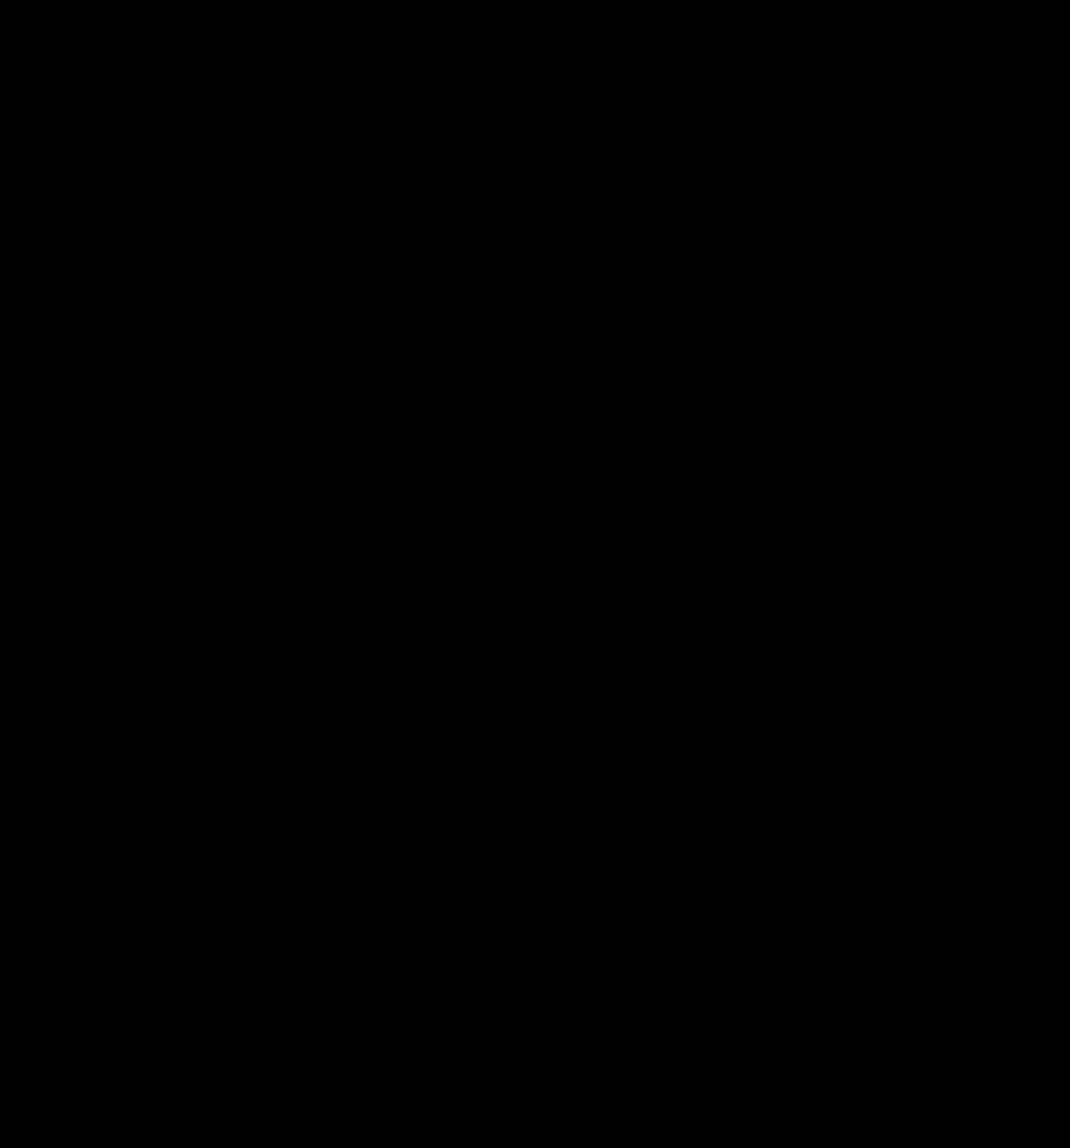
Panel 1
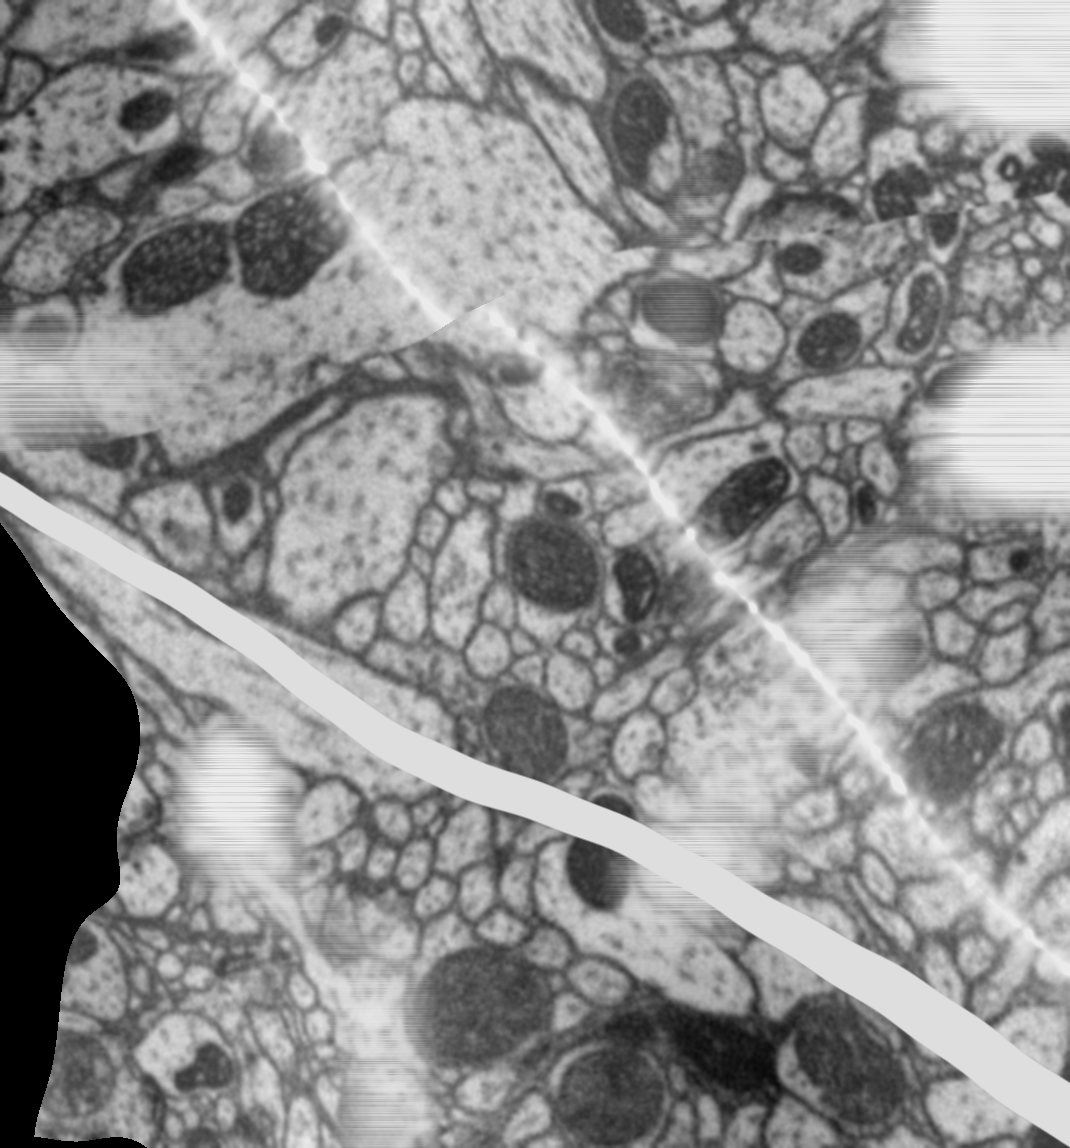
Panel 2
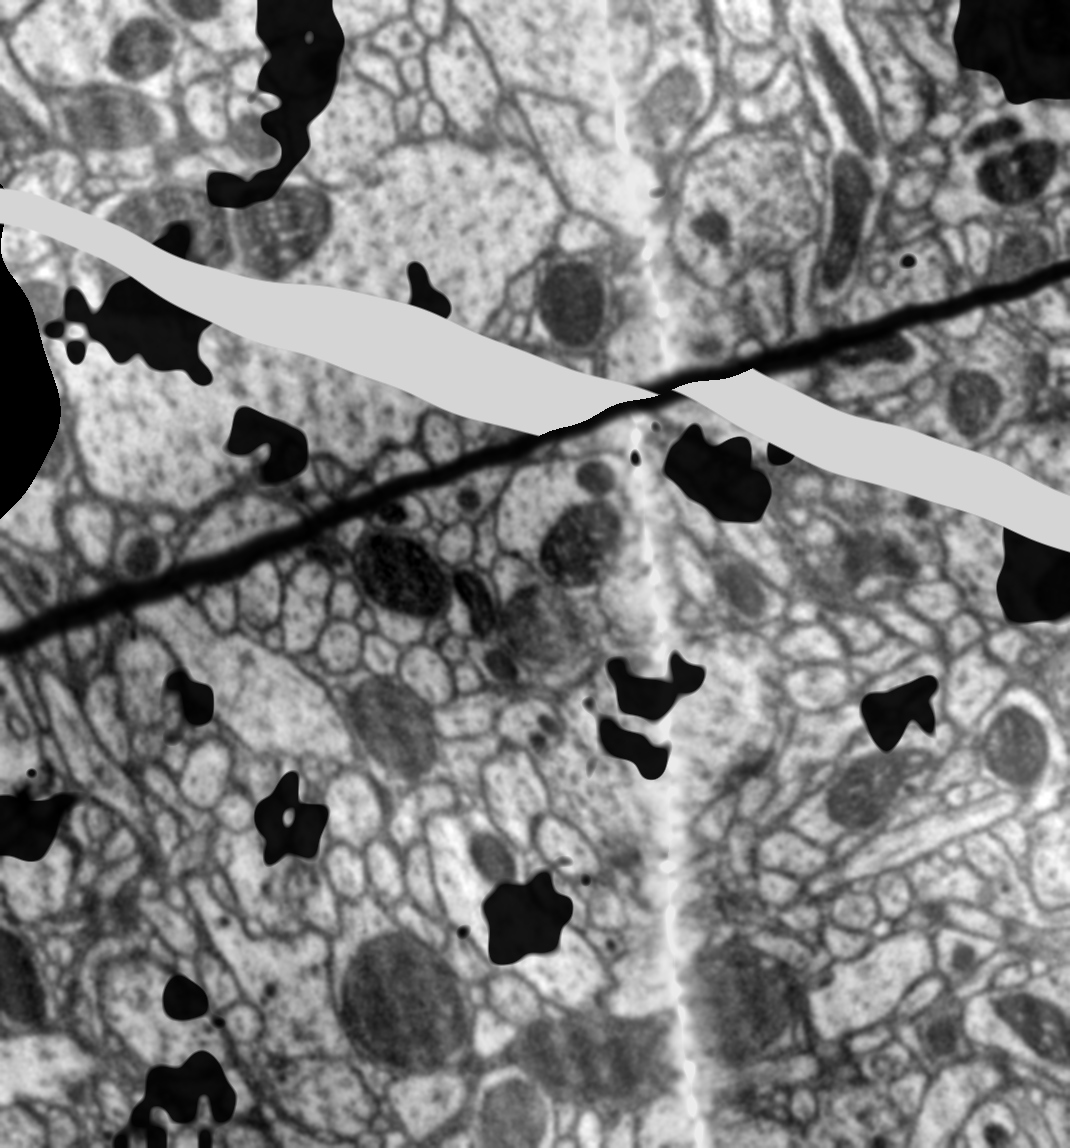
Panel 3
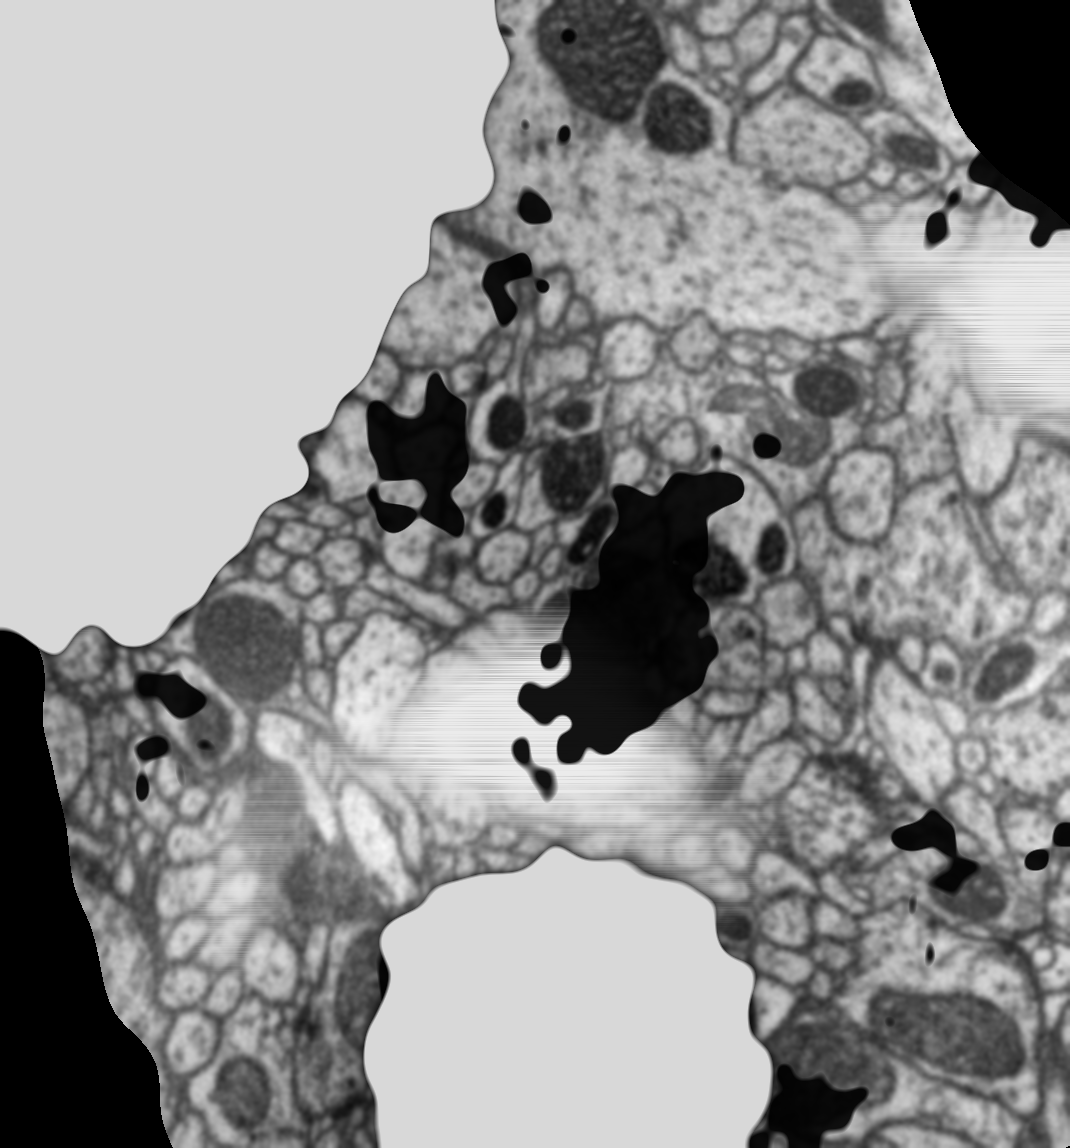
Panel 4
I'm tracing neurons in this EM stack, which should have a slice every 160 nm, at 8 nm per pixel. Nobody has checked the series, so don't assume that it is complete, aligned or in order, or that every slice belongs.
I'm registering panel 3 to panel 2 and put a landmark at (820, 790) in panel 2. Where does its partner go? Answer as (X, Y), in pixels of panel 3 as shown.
(711, 819)

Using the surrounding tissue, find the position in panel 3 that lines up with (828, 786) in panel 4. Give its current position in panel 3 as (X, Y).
(797, 524)

